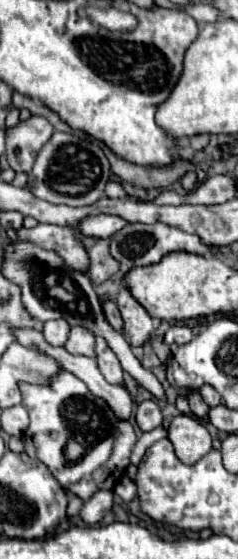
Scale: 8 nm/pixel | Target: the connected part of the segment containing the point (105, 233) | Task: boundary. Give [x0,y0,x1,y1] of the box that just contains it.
[79,214,127,238]

